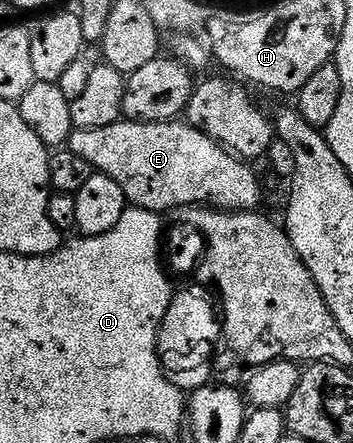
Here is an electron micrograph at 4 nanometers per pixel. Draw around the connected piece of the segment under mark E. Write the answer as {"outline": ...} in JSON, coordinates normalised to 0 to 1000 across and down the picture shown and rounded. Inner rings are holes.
{"outline":[[[340,271],[297,289],[204,296],[193,336],[241,359],[266,386],[320,402],[351,433],[357,454],[385,472],[459,481],[462,474],[504,479],[518,465],[618,470],[646,479],[722,479],[745,429],[734,402],[708,384],[691,359],[635,339],[586,302],[518,271],[479,275],[380,275]]]}

